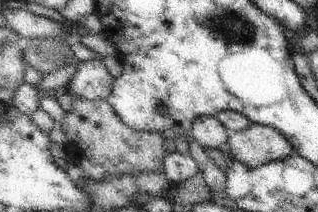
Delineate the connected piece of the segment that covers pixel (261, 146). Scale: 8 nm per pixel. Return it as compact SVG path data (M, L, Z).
M254 124L251 128L231 136L228 146L238 161L253 170L287 160L297 153L285 135L275 127L262 124Z

